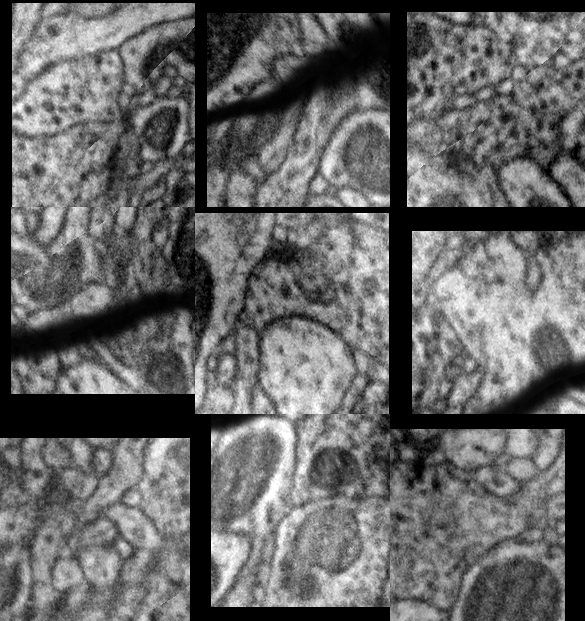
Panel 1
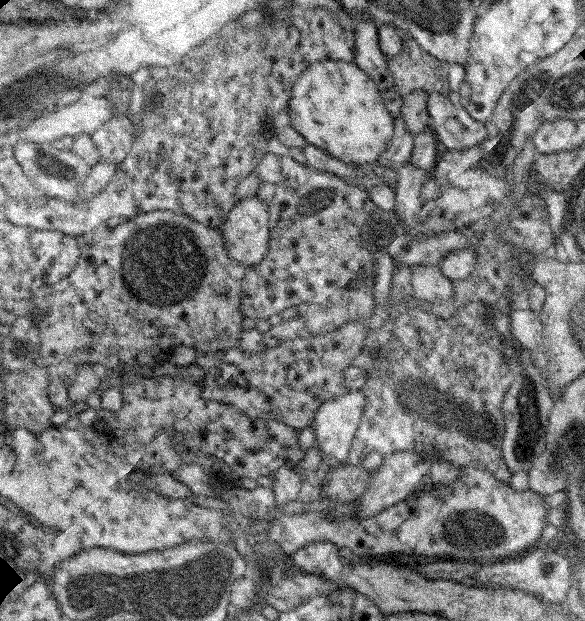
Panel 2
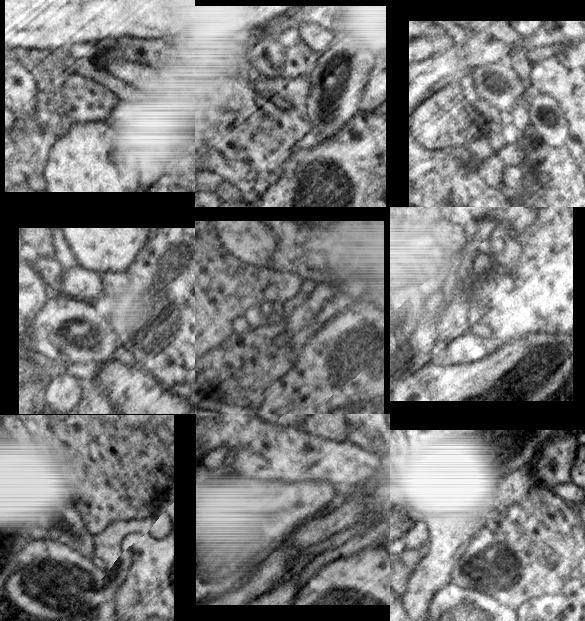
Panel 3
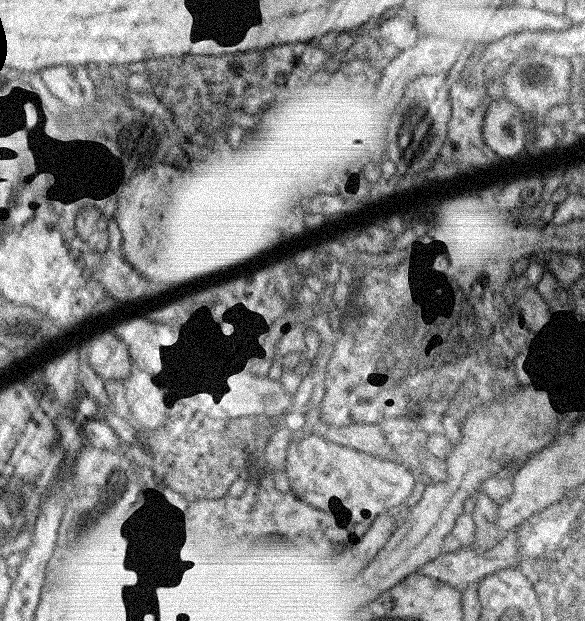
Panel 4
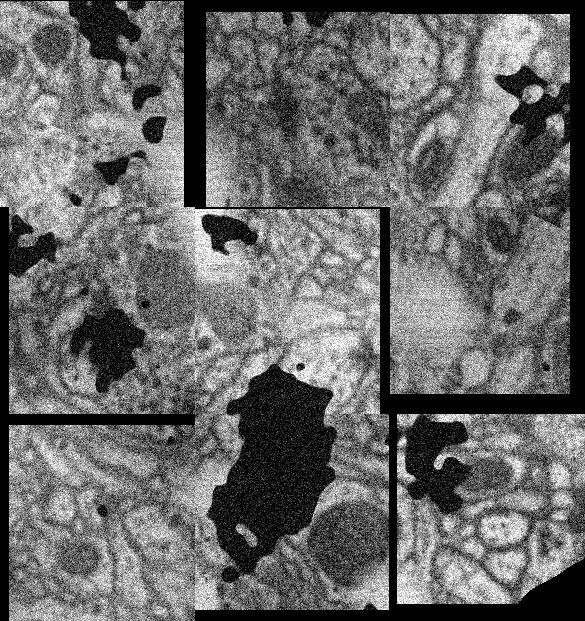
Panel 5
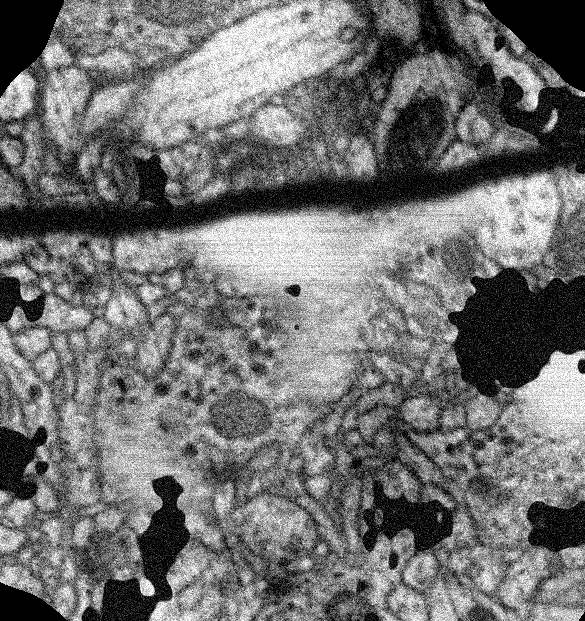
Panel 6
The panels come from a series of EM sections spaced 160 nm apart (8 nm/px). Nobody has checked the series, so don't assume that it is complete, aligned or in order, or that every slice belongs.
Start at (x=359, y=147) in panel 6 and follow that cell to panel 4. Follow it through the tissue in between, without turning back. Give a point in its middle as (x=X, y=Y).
(x=108, y=358)

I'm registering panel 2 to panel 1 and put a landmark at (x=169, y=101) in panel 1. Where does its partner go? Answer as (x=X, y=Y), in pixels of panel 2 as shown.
(x=0, y=343)

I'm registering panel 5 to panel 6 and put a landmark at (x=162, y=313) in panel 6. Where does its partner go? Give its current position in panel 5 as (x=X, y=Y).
(x=234, y=372)

